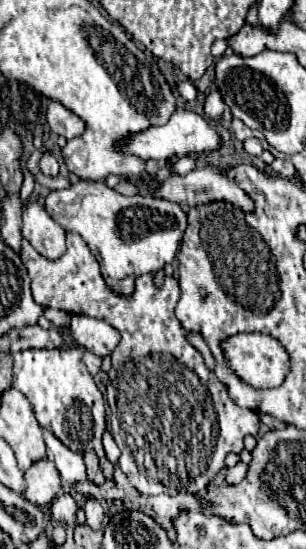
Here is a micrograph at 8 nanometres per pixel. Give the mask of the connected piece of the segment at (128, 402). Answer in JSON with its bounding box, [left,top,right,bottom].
[20,233,260,495]

